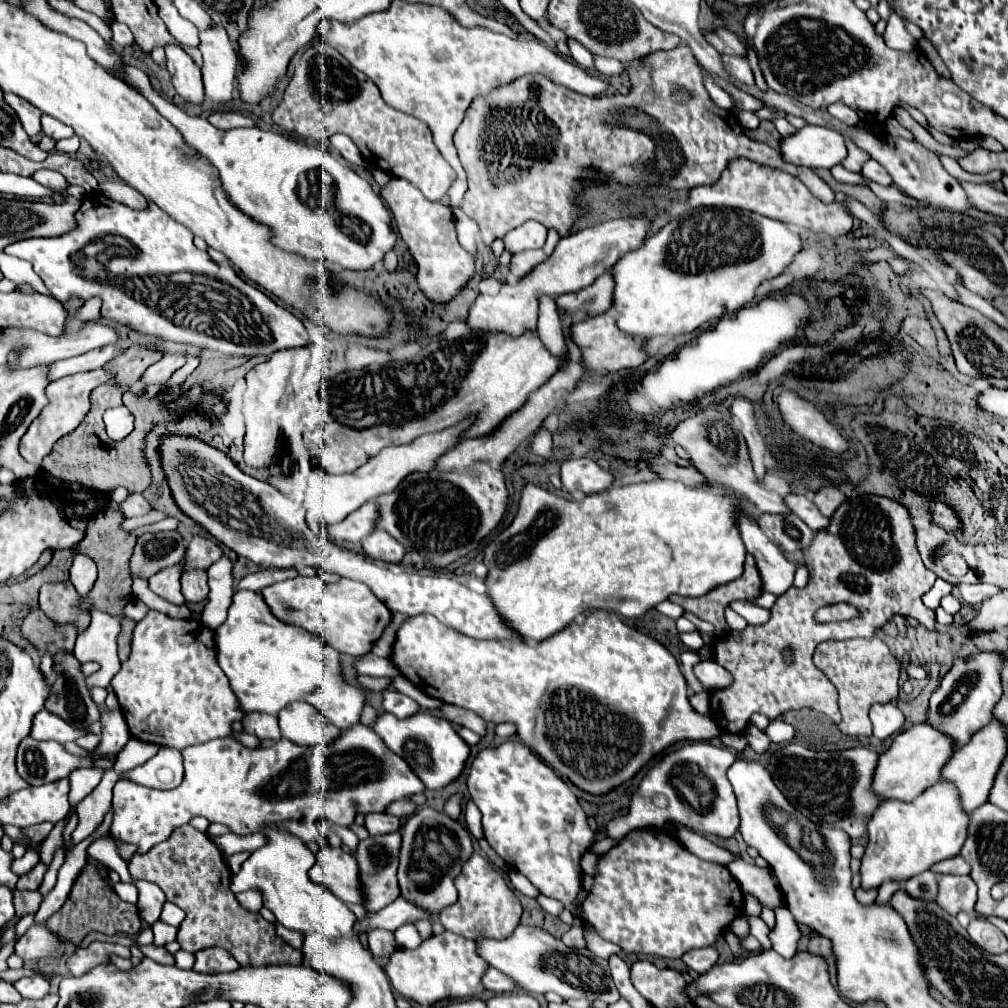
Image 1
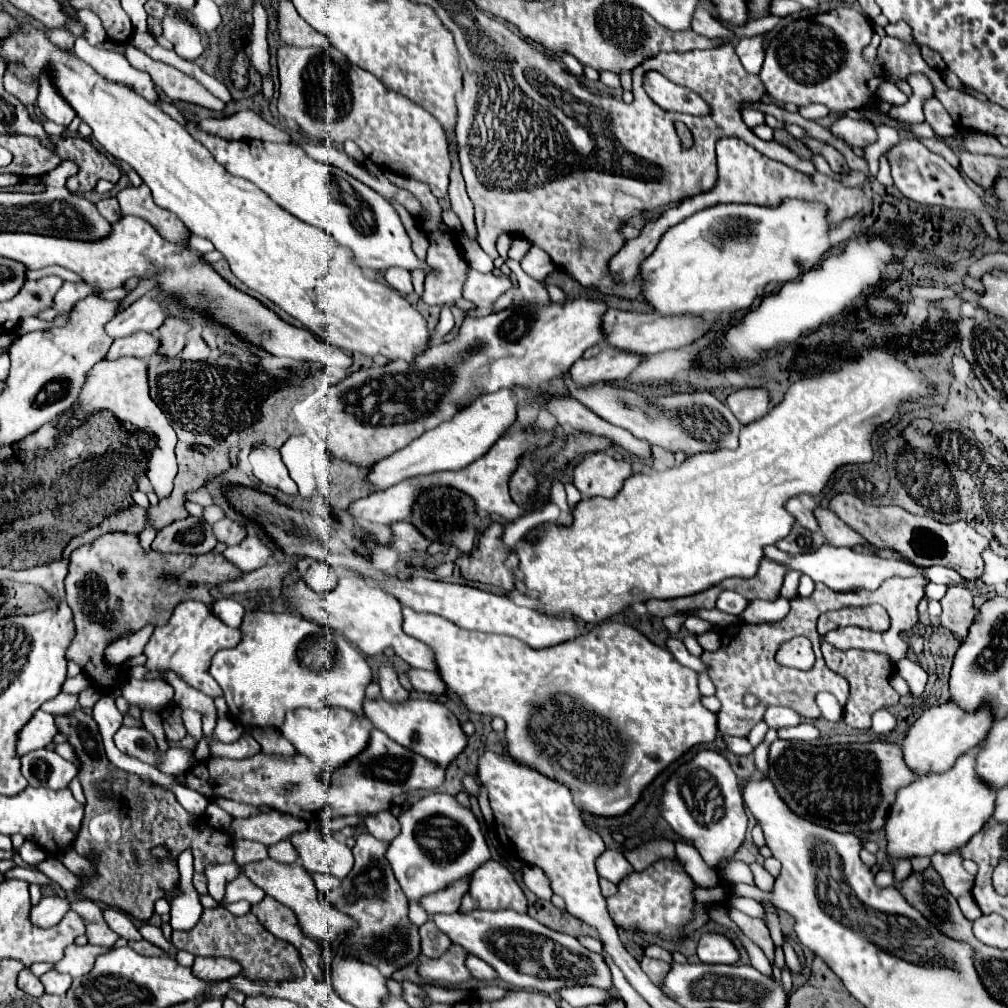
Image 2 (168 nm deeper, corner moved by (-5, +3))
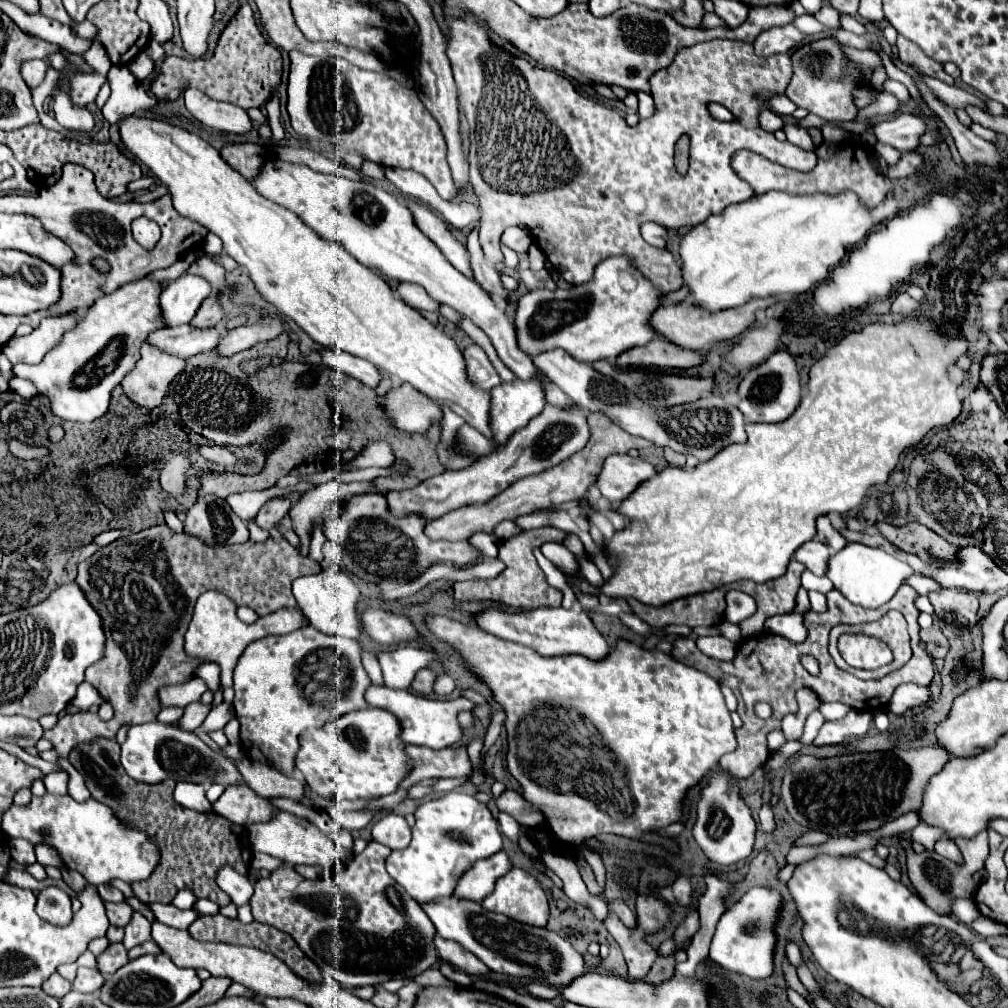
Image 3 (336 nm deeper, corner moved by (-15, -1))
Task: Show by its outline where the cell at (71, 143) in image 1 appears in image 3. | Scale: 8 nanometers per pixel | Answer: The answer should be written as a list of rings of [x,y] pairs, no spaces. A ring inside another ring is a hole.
[[[112,66],[108,72],[112,94],[102,108],[104,118],[110,124],[120,122],[124,116],[136,114],[138,110],[157,107],[159,101],[148,96],[142,82],[136,80],[126,66]]]

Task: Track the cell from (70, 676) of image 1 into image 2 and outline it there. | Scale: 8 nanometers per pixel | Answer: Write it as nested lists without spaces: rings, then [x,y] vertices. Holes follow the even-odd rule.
[[[74,708],[68,714],[56,716],[62,734],[70,736],[80,758],[80,782],[86,796],[84,818],[74,842],[74,850],[94,866],[94,874],[82,874],[82,884],[74,890],[74,900],[94,900],[104,906],[130,914],[138,922],[148,922],[154,914],[154,902],[164,898],[164,890],[178,886],[176,860],[156,862],[150,856],[154,846],[166,846],[170,856],[192,848],[194,854],[194,886],[200,894],[208,894],[206,866],[232,862],[232,838],[228,832],[210,828],[204,818],[194,824],[174,794],[162,786],[152,788],[140,776],[114,766],[102,744],[102,736],[92,714]]]

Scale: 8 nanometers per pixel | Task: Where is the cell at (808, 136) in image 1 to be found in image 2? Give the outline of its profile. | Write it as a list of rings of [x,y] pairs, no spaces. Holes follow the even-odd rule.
[[[842,116],[842,118],[834,120],[828,126],[828,130],[836,140],[842,140],[848,146],[866,148],[876,142],[876,130],[874,130],[872,122],[860,122],[860,120],[852,120],[848,116]]]

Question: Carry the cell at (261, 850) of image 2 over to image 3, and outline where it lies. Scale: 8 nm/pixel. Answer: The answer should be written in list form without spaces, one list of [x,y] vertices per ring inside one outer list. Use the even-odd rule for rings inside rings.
[[[372,840],[362,856],[354,856],[350,868],[346,868],[346,876],[342,876],[342,882],[338,882],[336,876],[326,876],[322,880],[306,880],[294,868],[274,870],[268,878],[258,880],[254,886],[254,896],[250,898],[252,916],[262,924],[274,926],[290,934],[304,950],[304,954],[312,958],[322,972],[332,974],[346,990],[368,984],[384,984],[388,980],[420,974],[428,970],[434,960],[438,960],[438,956],[434,954],[436,928],[432,928],[420,904],[416,904],[416,900],[412,900],[408,892],[388,876],[384,860],[390,852],[392,850],[388,850],[384,844]],[[280,882],[300,884],[294,890],[288,890]]]

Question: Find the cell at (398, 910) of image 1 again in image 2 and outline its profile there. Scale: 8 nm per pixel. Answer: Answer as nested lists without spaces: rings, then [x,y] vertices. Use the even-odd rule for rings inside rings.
[[[460,880],[460,882],[452,884],[446,890],[440,890],[440,892],[434,892],[430,896],[424,896],[422,900],[418,900],[418,904],[428,912],[428,916],[450,914],[450,912],[458,910],[460,900],[466,894],[466,890],[468,890],[468,880]]]

